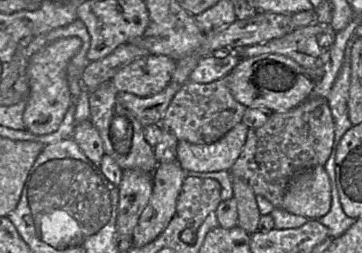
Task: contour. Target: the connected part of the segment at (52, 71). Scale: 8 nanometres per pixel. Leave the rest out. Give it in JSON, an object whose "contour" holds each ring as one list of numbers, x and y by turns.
{"contour":[[78,37,61,38,44,46,31,56,26,70,29,94,23,113,24,130,35,135,47,135,60,127,71,106,67,67,81,47,82,41]]}

